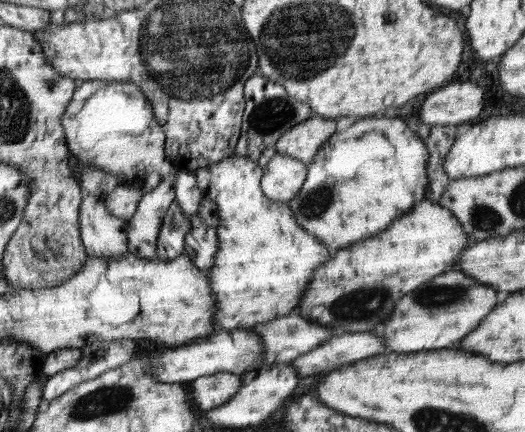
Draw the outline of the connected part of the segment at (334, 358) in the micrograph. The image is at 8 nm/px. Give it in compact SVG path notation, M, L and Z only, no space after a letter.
M372 332L335 334L317 349L295 358L289 366L303 377L325 374L363 358L387 352L385 339Z

